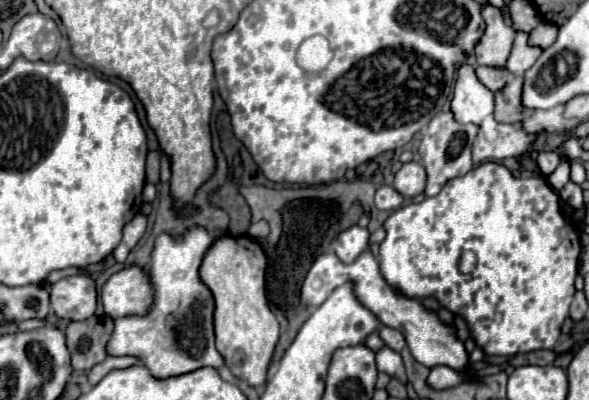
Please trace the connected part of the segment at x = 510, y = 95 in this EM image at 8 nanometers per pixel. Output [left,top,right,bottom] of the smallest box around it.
[494,76,532,122]

